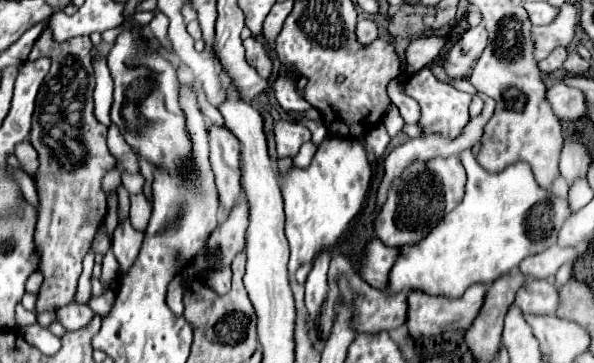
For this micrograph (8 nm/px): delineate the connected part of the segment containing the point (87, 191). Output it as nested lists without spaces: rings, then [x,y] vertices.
[[[42,33],[28,55],[28,61],[40,57],[52,59],[50,71],[36,97],[30,131],[30,143],[40,159],[40,169],[36,173],[40,211],[34,231],[34,247],[40,259],[38,271],[44,275],[36,299],[36,313],[58,311],[72,301],[82,273],[82,259],[106,217],[102,179],[116,165],[116,159],[106,147],[108,129],[94,119],[96,81],[90,47],[94,47],[90,37],[74,37],[66,43],[54,43],[50,35]]]

